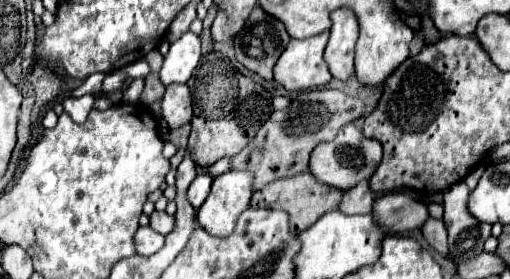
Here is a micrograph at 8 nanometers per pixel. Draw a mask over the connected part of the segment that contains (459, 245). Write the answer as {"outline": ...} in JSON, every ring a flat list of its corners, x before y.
{"outline":[[456,182,454,186,450,186,446,192,444,192,444,224,446,224,446,230,448,230,448,248,450,248,450,258,454,260,460,260,462,258,472,258,472,256,478,256,482,252,482,246,486,242,486,238,490,236,490,224,482,224,478,222,474,216,468,214,466,210,466,202,468,202,468,196,470,196,470,190,464,182]]}

